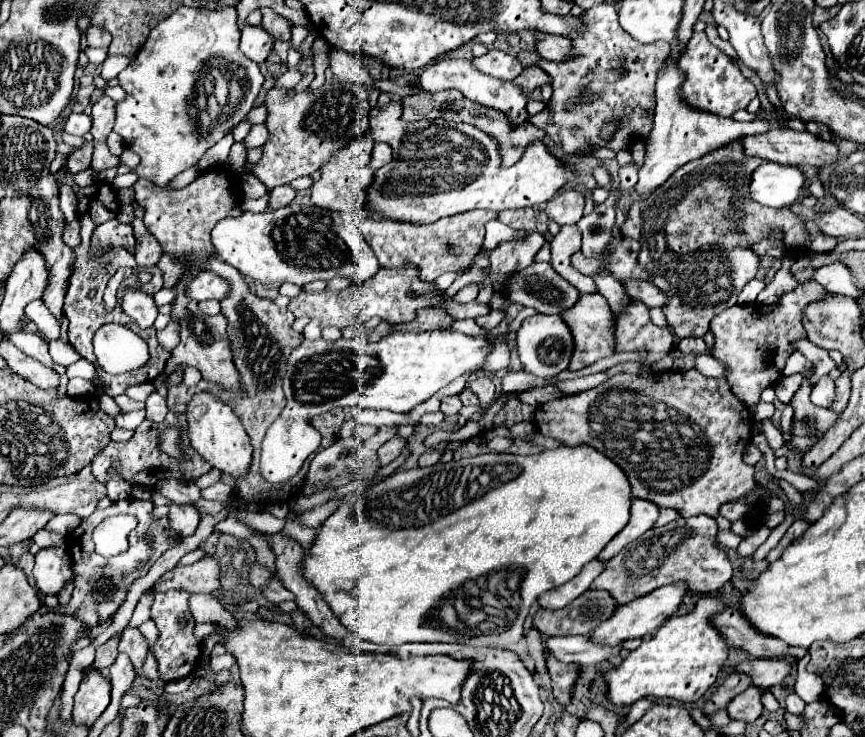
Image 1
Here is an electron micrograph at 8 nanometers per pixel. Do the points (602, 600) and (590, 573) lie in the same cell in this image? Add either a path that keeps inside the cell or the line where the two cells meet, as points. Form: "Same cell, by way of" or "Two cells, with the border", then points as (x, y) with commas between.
Two cells, with the border (541, 607), (548, 608), (549, 610), (560, 610), (573, 602), (577, 596), (590, 589)

